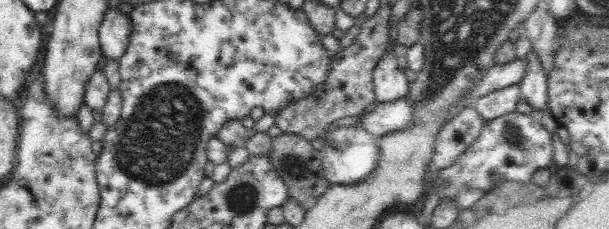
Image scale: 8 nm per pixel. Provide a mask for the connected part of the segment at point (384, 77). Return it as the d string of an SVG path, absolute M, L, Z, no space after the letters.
M386 52L373 71L373 84L376 100L389 102L408 94L411 83L404 72L398 68L396 53Z

